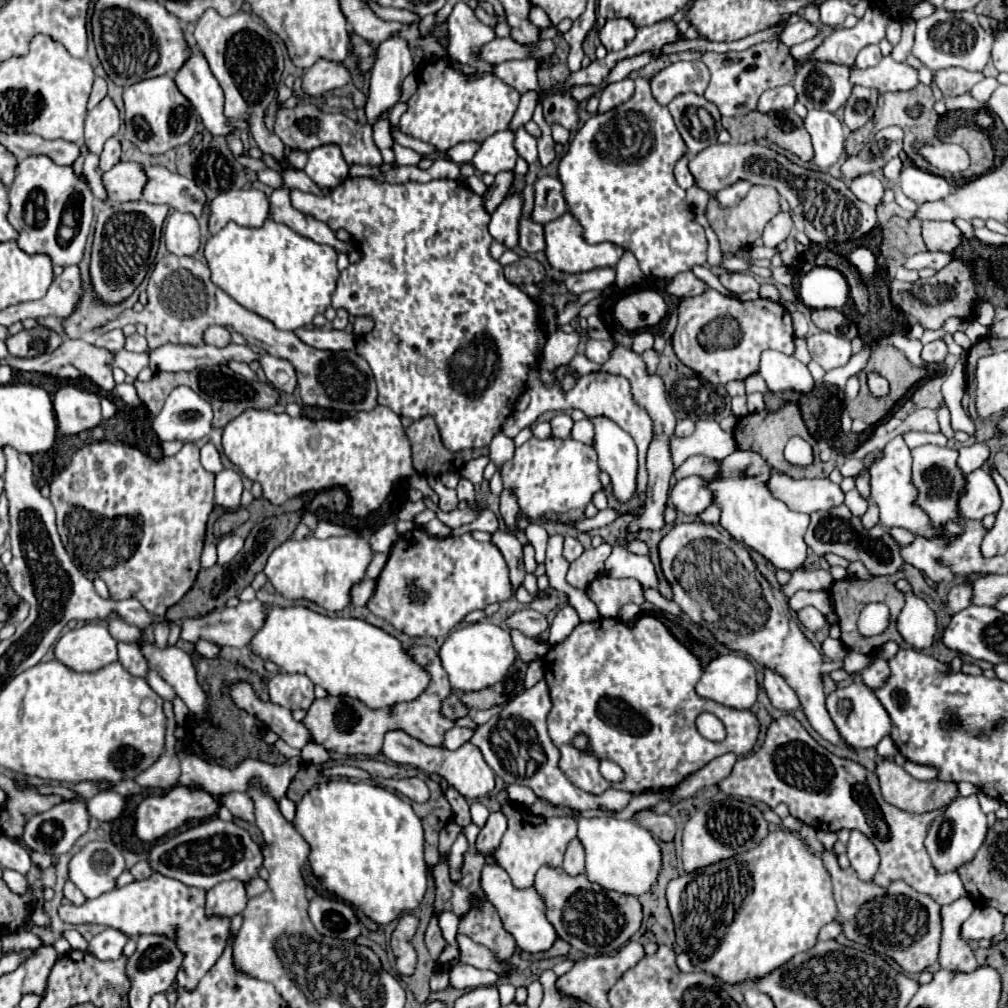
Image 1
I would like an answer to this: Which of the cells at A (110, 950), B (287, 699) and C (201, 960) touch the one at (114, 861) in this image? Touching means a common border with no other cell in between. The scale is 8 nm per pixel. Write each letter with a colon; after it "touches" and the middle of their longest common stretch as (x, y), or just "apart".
A: apart
B: apart
C: touches (100, 895)

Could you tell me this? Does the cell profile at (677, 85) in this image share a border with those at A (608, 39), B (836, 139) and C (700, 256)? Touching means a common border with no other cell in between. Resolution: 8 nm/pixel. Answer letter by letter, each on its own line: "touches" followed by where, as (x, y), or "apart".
A: apart
B: apart
C: touches (654, 96)

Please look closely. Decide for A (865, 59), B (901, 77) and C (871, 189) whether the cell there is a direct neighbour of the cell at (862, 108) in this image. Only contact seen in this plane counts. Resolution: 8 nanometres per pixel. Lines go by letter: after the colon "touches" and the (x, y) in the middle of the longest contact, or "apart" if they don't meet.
A: apart
B: touches (867, 87)
C: apart

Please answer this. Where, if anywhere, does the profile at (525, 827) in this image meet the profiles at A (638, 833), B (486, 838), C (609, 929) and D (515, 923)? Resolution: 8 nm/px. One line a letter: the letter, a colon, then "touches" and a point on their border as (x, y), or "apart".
A: touches (577, 827)
B: touches (505, 831)
C: touches (541, 867)
D: touches (511, 879)

